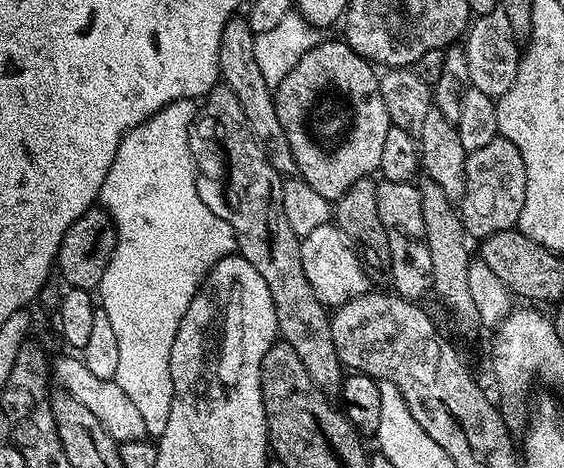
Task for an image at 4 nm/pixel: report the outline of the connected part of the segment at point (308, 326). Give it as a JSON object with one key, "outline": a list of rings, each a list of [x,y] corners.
{"outline":[[[217,84],[212,87],[212,91],[203,99],[202,114],[212,121],[211,133],[215,134],[224,149],[228,183],[226,200],[239,257],[250,260],[250,264],[258,268],[262,280],[266,280],[266,288],[270,288],[270,300],[274,300],[279,337],[288,342],[294,352],[298,352],[298,360],[306,364],[310,380],[320,386],[323,394],[339,395],[344,388],[346,368],[334,348],[329,307],[320,303],[315,296],[310,281],[303,272],[302,260],[284,263],[278,268],[272,266],[272,217],[276,212],[272,192],[278,187],[276,170],[270,164],[267,152],[254,136],[246,120],[246,112],[242,112],[242,104],[238,104],[238,96],[234,96],[229,86]]]}

